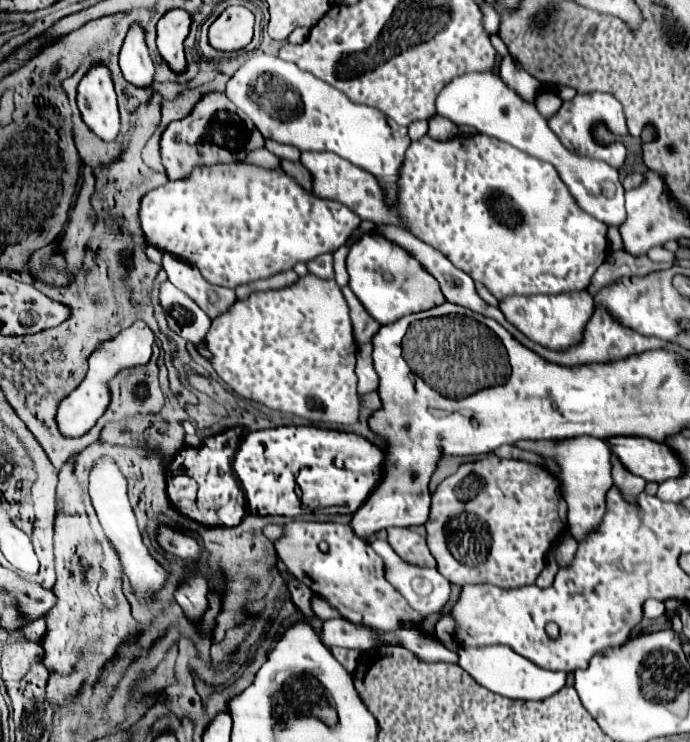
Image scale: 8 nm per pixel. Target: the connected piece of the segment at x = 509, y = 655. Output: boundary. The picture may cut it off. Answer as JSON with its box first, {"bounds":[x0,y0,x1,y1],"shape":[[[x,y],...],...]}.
{"bounds":[458,646,566,700],"shape":[[[488,646],[488,648],[460,648],[458,664],[484,688],[494,694],[502,694],[506,698],[520,698],[520,700],[544,700],[558,692],[566,682],[566,674],[550,672],[538,668],[530,660],[522,658],[520,654],[512,652],[508,646]]]}

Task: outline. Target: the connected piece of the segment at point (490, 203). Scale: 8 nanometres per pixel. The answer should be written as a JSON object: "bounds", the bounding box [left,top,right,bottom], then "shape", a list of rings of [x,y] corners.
{"bounds":[300,134,608,300],"shape":[[[460,134],[448,142],[424,136],[412,142],[400,168],[400,202],[394,214],[392,208],[386,208],[376,178],[338,154],[302,152],[300,162],[312,176],[312,194],[336,200],[372,224],[402,226],[404,220],[404,228],[408,224],[408,230],[416,238],[440,250],[456,268],[464,270],[472,280],[482,282],[498,300],[512,294],[530,296],[586,290],[592,274],[608,256],[608,226],[580,210],[558,172],[548,162],[514,150],[512,146],[484,134]]]}

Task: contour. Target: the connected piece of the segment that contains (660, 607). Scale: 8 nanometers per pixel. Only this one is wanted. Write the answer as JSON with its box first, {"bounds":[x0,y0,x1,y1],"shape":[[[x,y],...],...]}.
{"bounds":[644,600,666,618],"shape":[[[646,600],[646,602],[644,602],[644,616],[646,616],[646,618],[658,618],[658,616],[662,616],[664,612],[666,612],[664,602],[660,602],[660,600]]]}

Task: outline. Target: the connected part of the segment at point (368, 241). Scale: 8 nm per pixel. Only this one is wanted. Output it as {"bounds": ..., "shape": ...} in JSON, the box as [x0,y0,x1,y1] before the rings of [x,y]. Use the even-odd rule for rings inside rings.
{"bounds":[346,234,444,326],"shape":[[[364,234],[350,248],[346,266],[348,266],[348,274],[350,274],[352,292],[358,296],[358,300],[370,312],[370,316],[376,318],[382,326],[392,324],[412,312],[440,306],[444,302],[438,282],[428,272],[424,274],[422,266],[416,264],[414,258],[406,250],[384,240],[382,236]],[[386,274],[394,274],[394,278],[388,280]]]}

